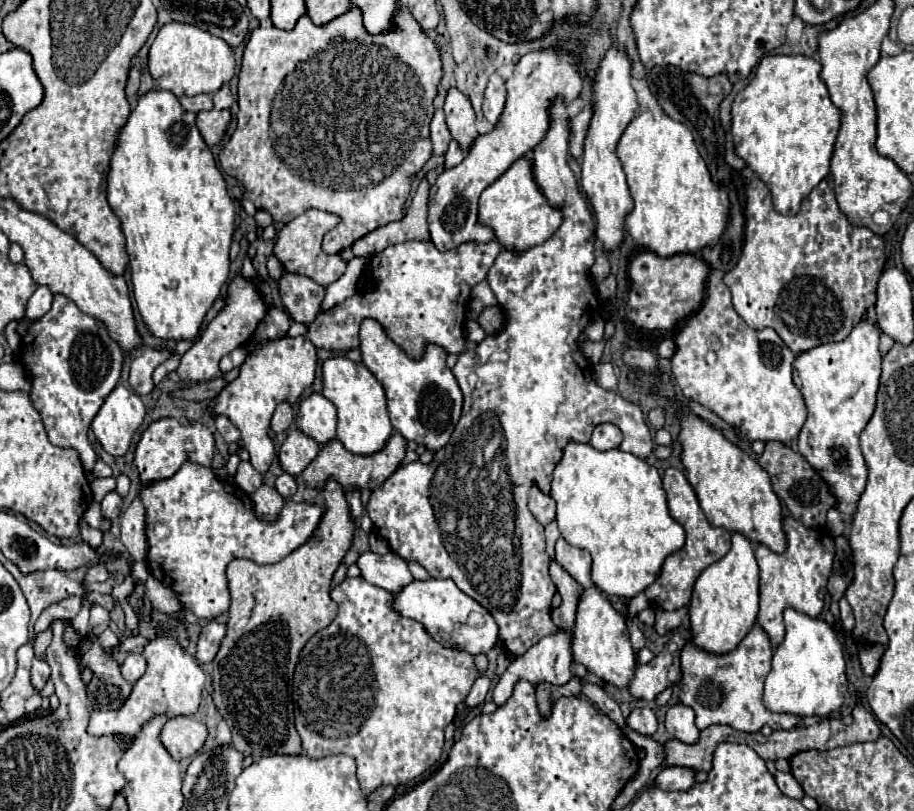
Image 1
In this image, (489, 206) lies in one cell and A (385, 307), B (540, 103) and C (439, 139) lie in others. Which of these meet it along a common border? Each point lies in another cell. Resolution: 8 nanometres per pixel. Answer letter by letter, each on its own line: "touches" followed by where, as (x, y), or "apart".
A: touches (498, 243)
B: touches (488, 186)
C: apart

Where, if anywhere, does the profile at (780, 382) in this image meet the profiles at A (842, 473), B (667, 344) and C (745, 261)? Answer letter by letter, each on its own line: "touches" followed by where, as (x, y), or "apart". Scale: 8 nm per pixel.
A: touches (802, 396)
B: touches (674, 344)
C: touches (748, 324)

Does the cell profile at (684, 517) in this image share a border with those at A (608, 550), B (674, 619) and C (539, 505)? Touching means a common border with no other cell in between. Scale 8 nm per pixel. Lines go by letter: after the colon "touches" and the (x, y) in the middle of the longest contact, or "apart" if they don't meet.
A: touches (678, 524)
B: touches (670, 610)
C: apart

